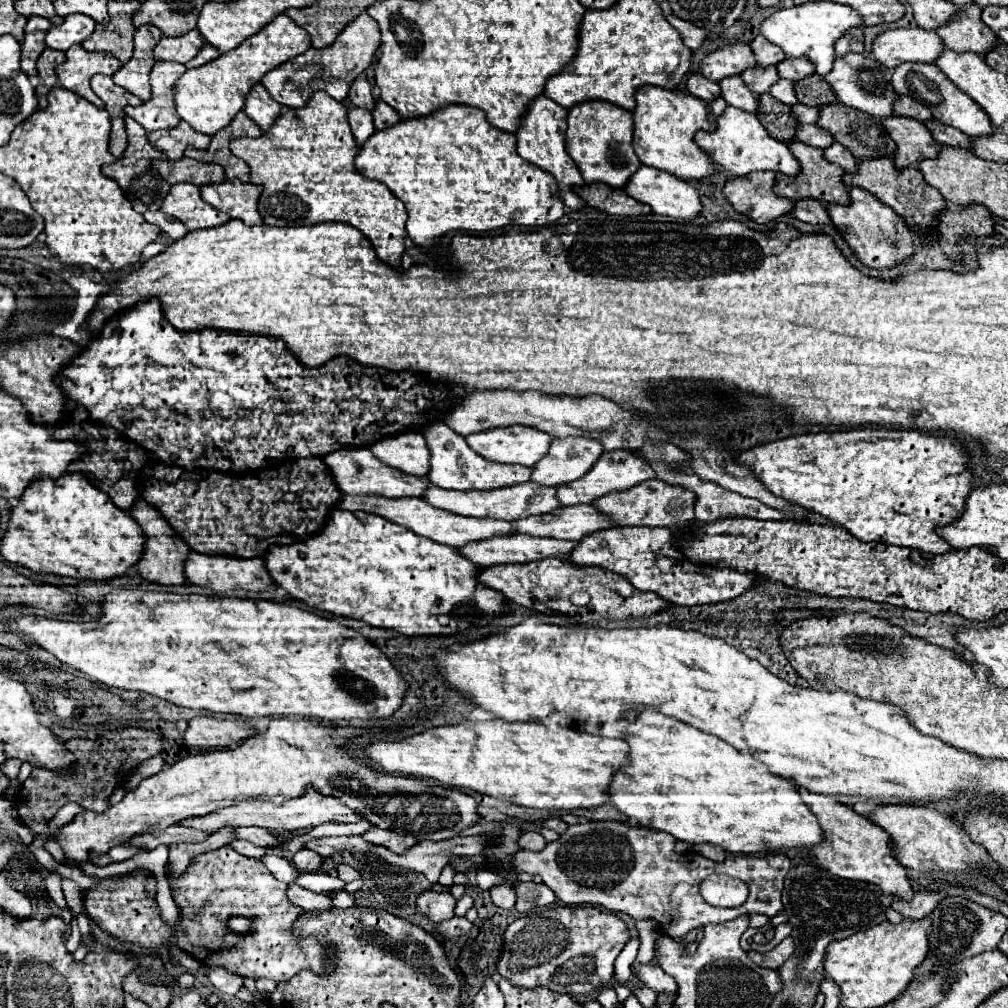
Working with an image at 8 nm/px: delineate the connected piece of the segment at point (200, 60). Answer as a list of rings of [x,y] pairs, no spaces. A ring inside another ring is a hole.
[[[205,43],[205,45],[201,47],[199,55],[197,55],[195,59],[191,59],[191,61],[189,61],[185,67],[199,67],[199,65],[203,65],[203,63],[207,63],[207,61],[215,59],[215,57],[219,57],[219,53],[215,51],[215,47],[211,47],[209,43]]]

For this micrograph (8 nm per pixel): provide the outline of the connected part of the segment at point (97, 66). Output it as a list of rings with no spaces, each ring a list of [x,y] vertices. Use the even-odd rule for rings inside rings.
[[[75,45],[67,51],[67,61],[61,63],[55,71],[61,87],[77,93],[79,97],[91,101],[97,107],[103,107],[103,101],[91,91],[89,81],[95,73],[113,75],[121,63],[107,51],[85,51],[81,45]]]

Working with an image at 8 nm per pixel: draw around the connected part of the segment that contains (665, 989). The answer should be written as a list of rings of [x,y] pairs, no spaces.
[[[645,963],[645,965],[633,965],[633,973],[641,979],[643,985],[647,985],[649,989],[653,989],[657,995],[665,993],[669,997],[675,999],[677,995],[677,983],[663,975],[663,969],[659,965],[651,965],[651,963]]]

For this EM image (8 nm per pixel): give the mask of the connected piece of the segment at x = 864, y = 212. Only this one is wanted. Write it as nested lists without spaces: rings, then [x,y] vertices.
[[[851,187],[849,197],[849,205],[827,205],[827,213],[831,215],[833,225],[843,231],[846,242],[860,261],[869,267],[893,267],[913,253],[913,233],[901,215],[895,215],[891,207],[883,205],[875,195],[861,187]]]

